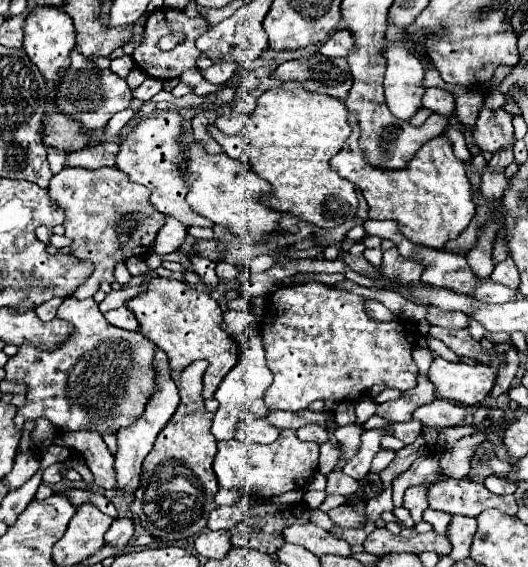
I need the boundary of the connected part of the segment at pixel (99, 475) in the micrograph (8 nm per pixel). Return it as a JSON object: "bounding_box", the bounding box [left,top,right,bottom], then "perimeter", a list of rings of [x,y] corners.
{"bounding_box":[61,431,117,489],"perimeter":[[[69,431],[61,437],[61,445],[85,451],[85,461],[87,467],[93,473],[95,485],[101,489],[115,489],[117,479],[115,479],[115,469],[113,469],[113,455],[109,453],[107,445],[101,439],[99,431]]]}

